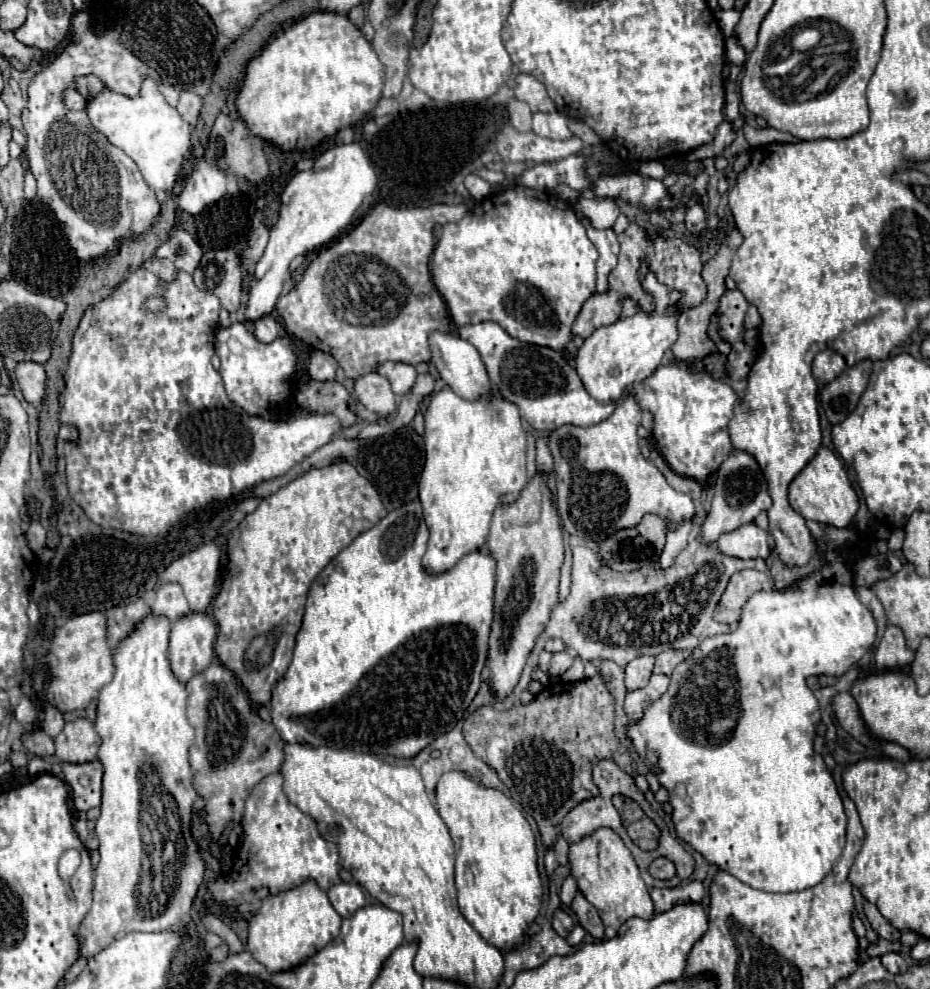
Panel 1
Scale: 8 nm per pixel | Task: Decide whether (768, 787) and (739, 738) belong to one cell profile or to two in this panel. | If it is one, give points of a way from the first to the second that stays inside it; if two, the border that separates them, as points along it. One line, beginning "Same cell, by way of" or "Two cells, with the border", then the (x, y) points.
Same cell, by way of (771, 773)

